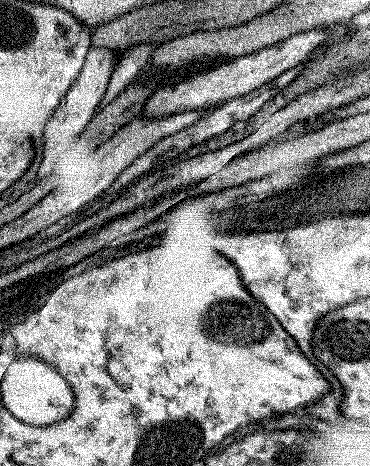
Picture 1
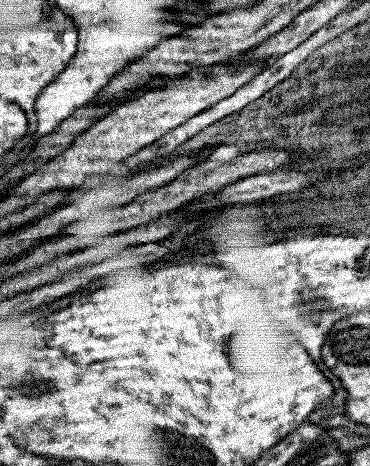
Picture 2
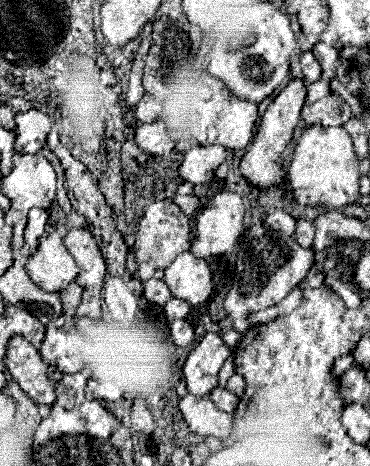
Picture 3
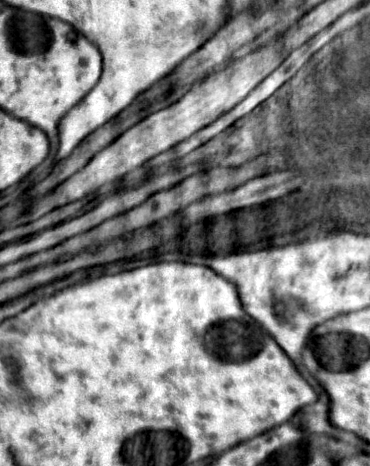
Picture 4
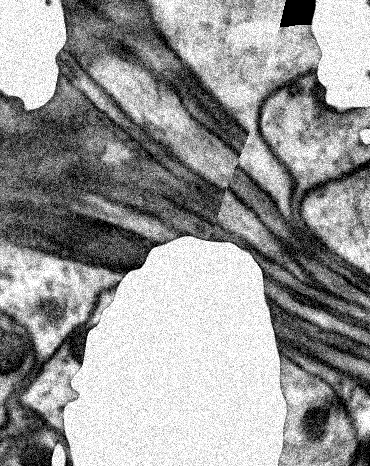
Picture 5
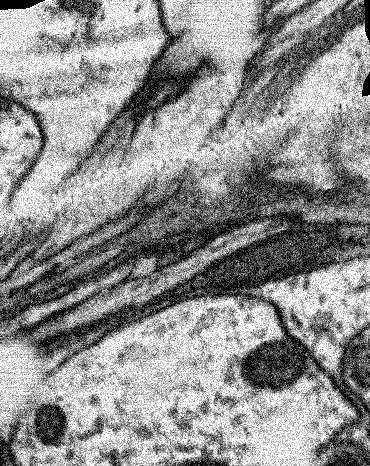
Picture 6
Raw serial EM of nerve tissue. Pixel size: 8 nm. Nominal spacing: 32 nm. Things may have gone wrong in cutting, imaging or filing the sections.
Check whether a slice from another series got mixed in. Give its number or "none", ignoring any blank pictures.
3

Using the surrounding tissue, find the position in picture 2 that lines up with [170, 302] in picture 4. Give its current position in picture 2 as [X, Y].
[193, 306]

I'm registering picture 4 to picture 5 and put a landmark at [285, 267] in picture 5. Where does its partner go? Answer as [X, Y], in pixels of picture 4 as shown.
[54, 206]

